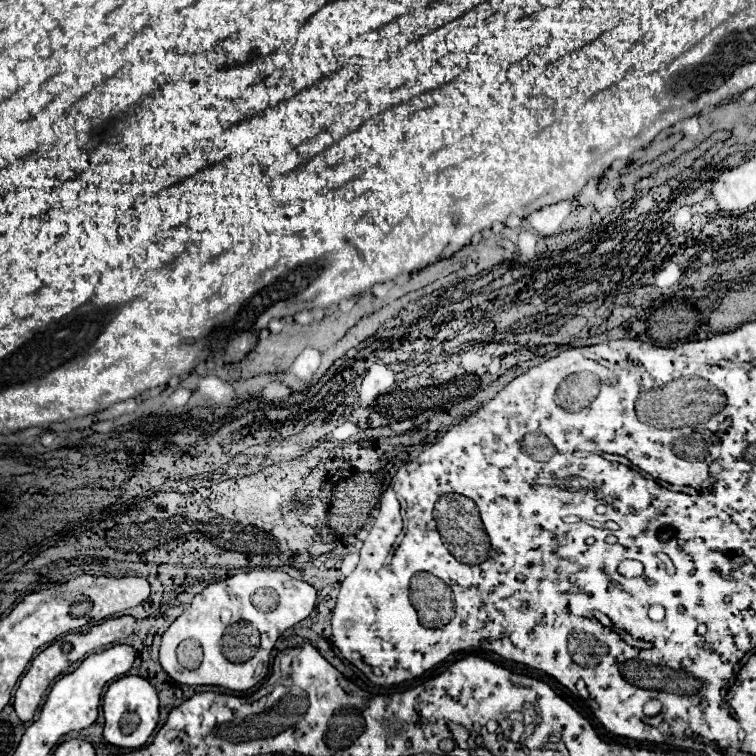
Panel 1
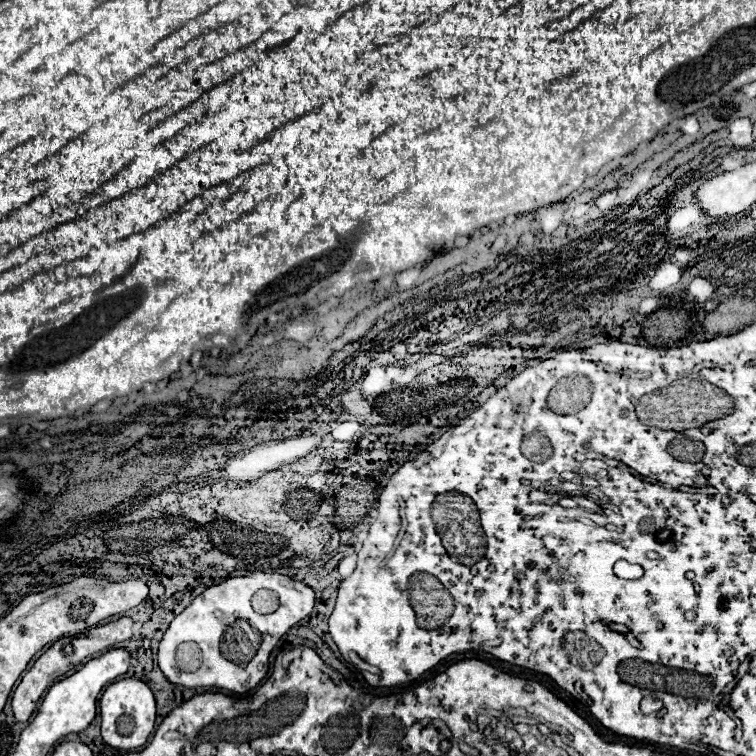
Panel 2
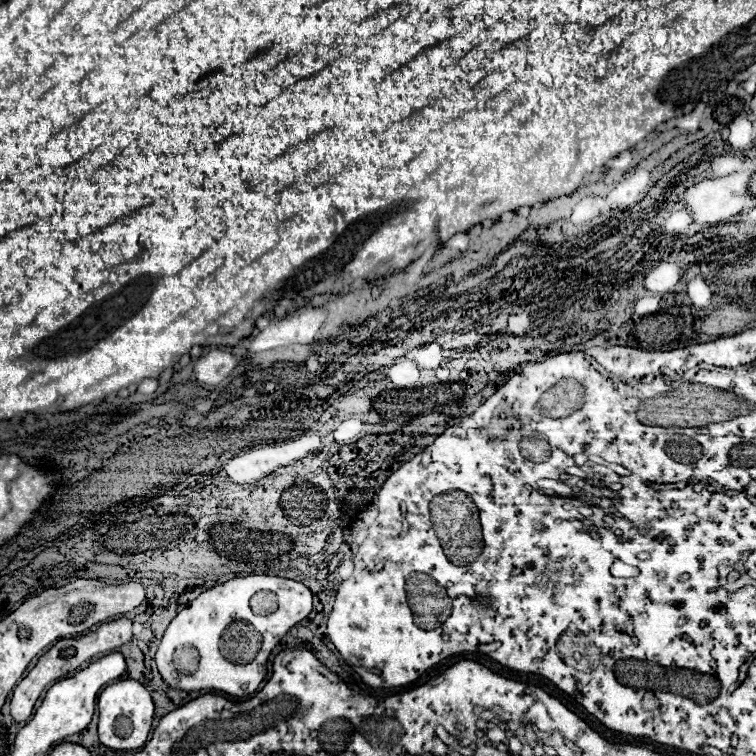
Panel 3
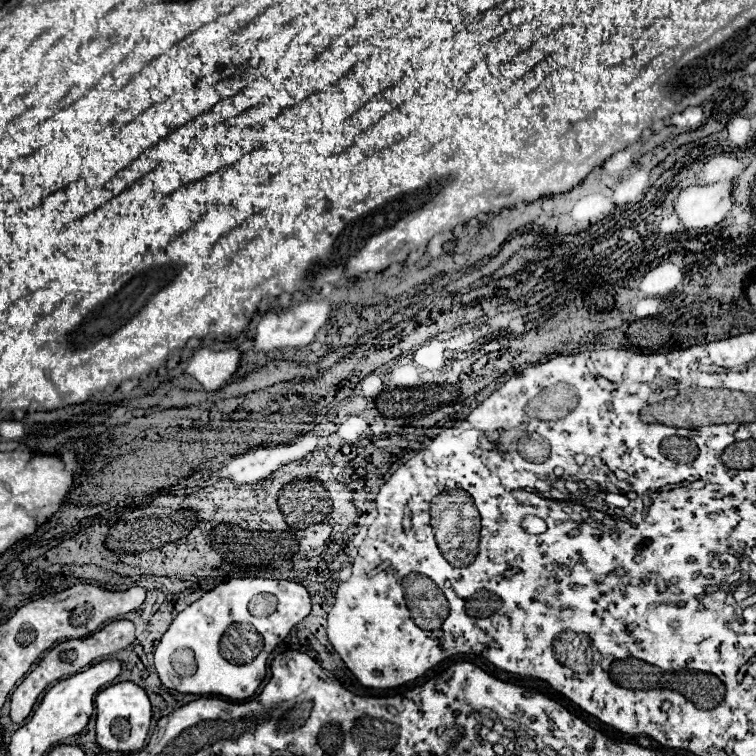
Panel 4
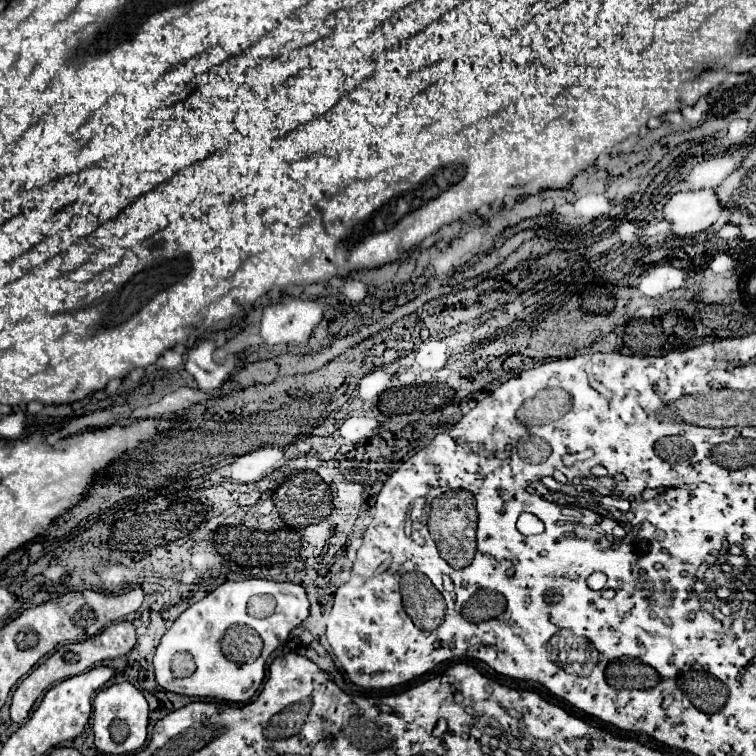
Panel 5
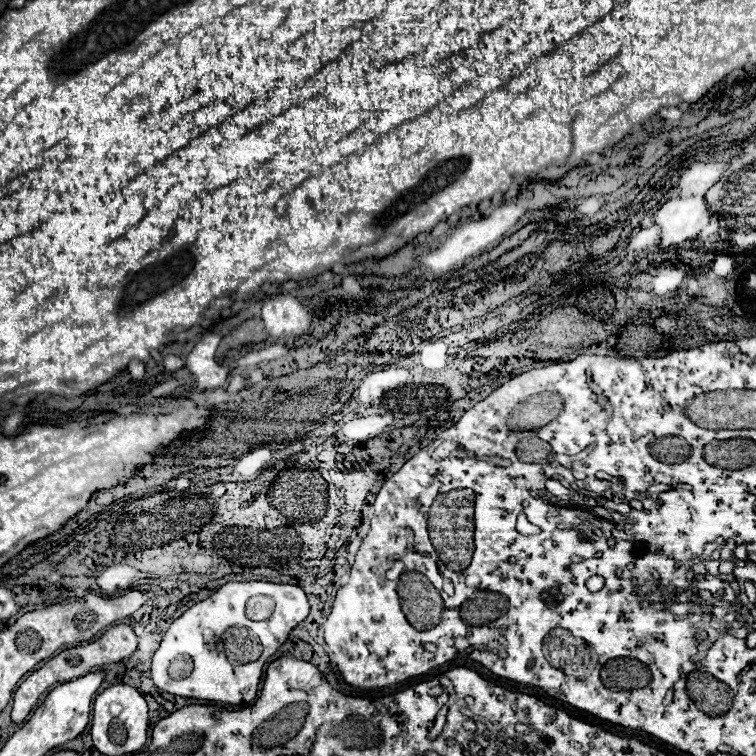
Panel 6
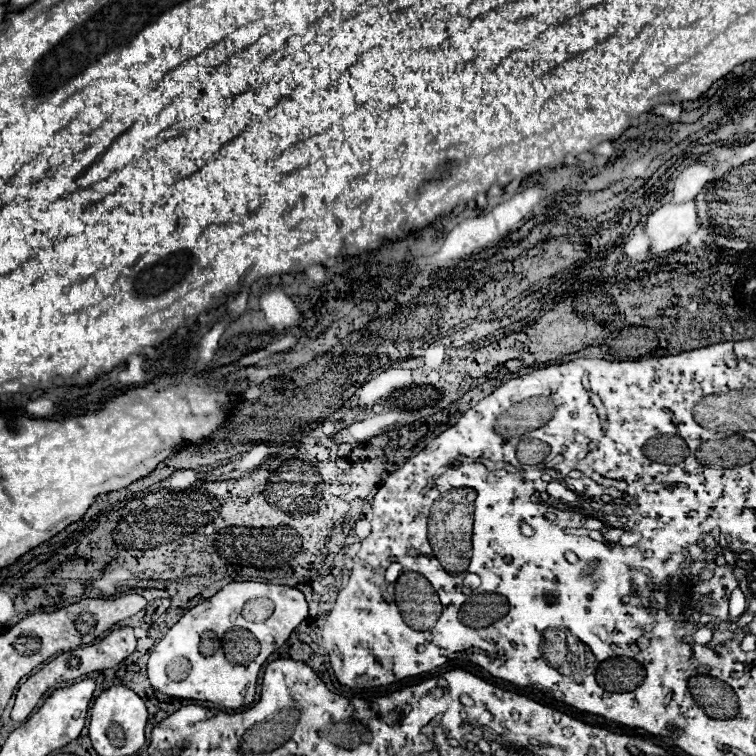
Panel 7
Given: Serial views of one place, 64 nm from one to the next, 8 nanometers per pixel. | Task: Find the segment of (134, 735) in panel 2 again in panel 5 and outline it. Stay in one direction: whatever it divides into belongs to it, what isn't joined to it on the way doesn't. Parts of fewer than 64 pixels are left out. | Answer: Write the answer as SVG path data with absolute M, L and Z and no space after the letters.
M130 682L114 684L108 690L98 692L94 698L94 714L92 714L92 730L94 730L94 744L98 750L106 754L124 754L138 750L146 742L146 728L148 728L148 702L144 694L134 688Z

